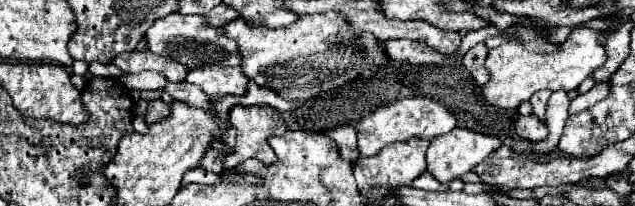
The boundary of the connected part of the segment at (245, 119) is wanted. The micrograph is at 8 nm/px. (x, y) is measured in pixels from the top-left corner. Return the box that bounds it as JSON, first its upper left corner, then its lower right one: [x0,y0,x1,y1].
[224,107,286,169]

